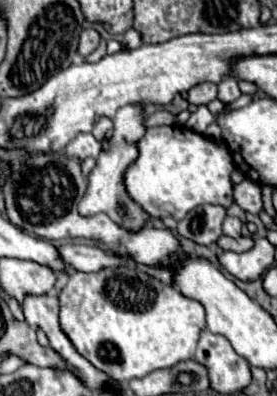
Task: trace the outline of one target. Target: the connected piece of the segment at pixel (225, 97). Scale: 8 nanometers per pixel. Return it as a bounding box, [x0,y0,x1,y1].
[217,77,241,105]

